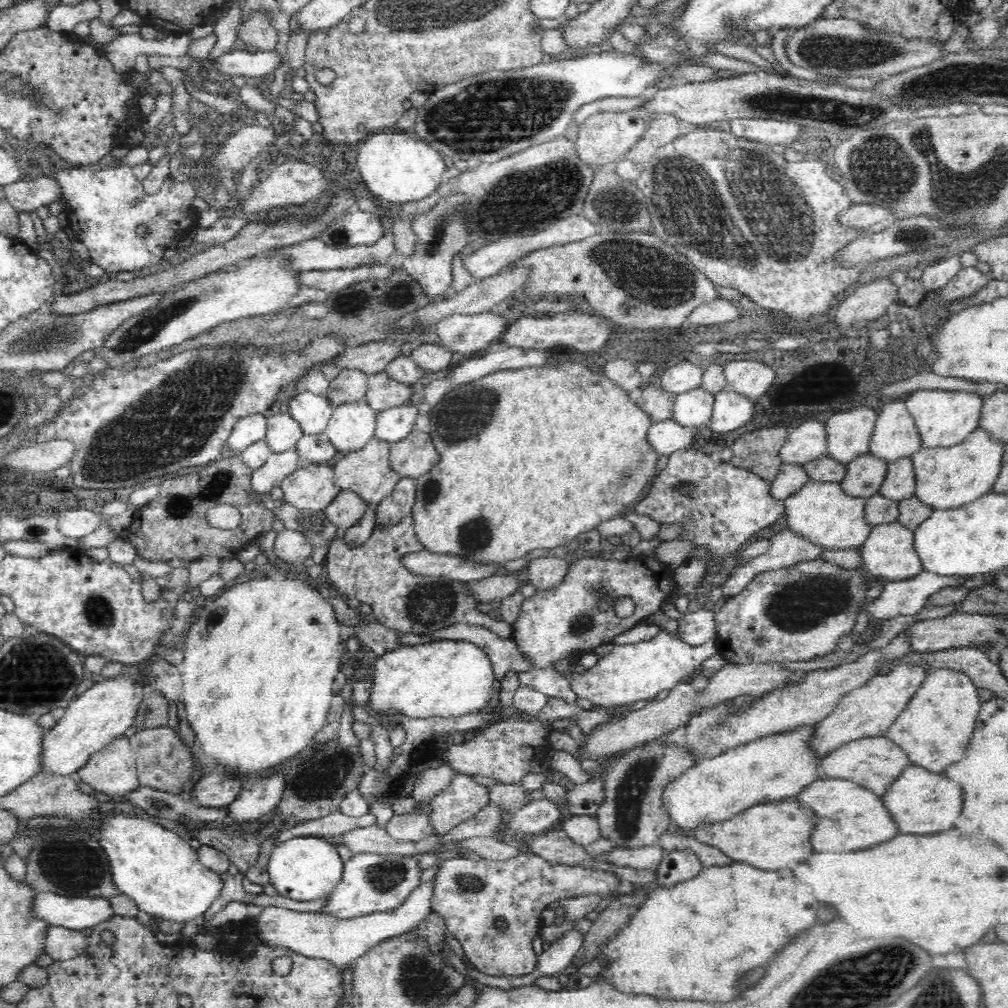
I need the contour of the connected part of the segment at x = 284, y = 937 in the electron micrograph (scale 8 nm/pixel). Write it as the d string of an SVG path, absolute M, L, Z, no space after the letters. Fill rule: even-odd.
M434 879L420 884L402 905L398 905L398 908L392 911L374 912L351 920L340 920L320 912L296 912L280 906L268 906L261 908L256 924L266 945L284 946L304 957L328 960L342 974L348 965L353 966L357 958L366 954L366 951L376 944L398 934L416 930L432 912L433 882Z

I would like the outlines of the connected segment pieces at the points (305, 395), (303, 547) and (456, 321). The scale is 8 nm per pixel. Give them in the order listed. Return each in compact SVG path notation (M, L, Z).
M304 391L289 401L289 413L300 424L304 435L325 432L333 410L333 404L324 394L316 395L310 391Z
M281 528L275 538L273 551L286 563L303 562L313 554L314 545L304 534Z
M490 311L480 314L452 314L435 324L435 337L440 346L456 354L481 354L480 350L493 348L494 343L508 328L500 314Z

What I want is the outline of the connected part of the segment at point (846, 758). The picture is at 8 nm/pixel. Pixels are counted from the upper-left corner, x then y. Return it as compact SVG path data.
M882 735L852 740L840 746L821 760L820 768L825 778L850 780L882 797L890 784L910 765L902 747Z

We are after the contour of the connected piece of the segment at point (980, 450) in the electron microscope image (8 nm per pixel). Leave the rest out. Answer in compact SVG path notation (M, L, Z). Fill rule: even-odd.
M982 429L974 430L963 442L951 447L921 448L911 456L917 487L915 496L936 510L958 508L992 490L1002 471L1006 442L996 441Z

